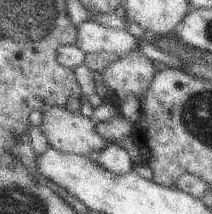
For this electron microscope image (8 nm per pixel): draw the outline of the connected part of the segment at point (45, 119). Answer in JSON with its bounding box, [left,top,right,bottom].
[39,105,110,155]

